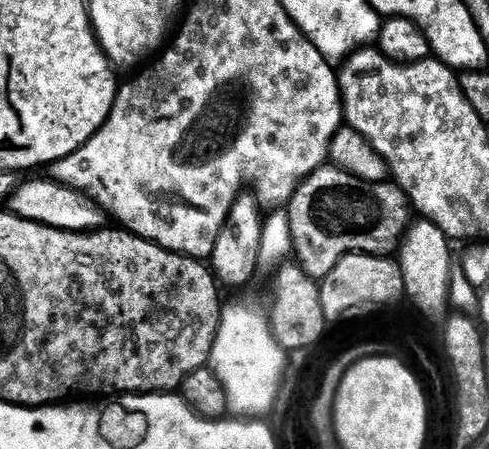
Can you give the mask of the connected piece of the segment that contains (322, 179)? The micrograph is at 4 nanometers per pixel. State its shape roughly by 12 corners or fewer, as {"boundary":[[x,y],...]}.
{"boundary":[[326,164],[287,203],[313,280],[348,254],[393,256],[411,203]]}

